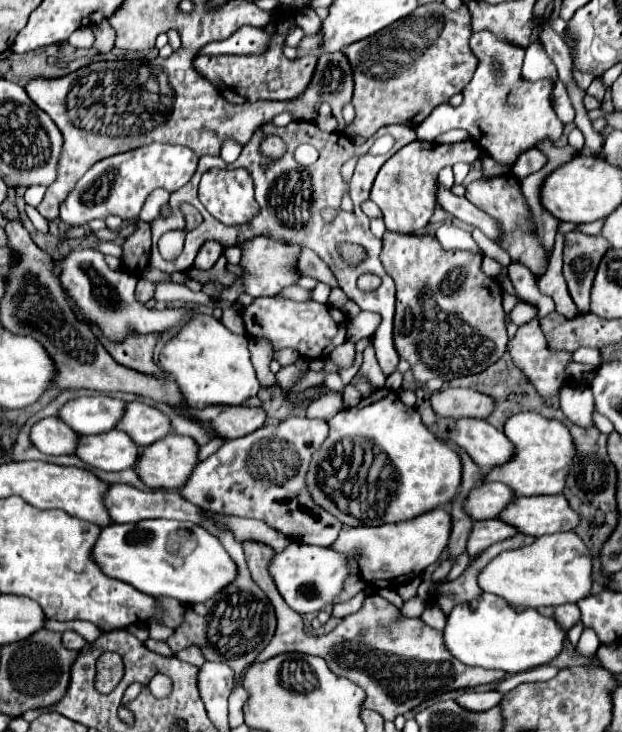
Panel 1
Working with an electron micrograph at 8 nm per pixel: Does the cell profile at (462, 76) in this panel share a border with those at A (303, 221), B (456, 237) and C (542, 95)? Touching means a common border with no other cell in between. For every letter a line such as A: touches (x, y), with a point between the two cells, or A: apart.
A: touches (391, 124)
B: apart
C: touches (475, 57)

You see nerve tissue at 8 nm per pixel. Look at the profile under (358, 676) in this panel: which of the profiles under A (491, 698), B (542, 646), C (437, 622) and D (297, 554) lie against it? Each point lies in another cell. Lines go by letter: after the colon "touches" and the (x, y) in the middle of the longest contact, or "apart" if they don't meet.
A: touches (484, 687)
B: touches (466, 663)
C: touches (430, 625)
D: touches (277, 588)

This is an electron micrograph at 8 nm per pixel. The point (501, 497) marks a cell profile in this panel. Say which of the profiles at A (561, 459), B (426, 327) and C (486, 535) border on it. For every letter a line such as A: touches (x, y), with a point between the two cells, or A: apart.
A: touches (505, 485)
B: apart
C: touches (487, 518)

